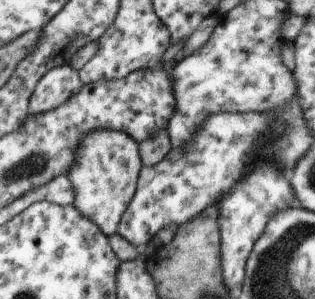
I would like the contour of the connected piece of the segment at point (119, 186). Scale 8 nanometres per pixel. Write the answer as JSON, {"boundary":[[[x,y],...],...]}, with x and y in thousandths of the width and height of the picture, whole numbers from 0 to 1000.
{"boundary":[[[375,435],[289,438],[289,448],[273,448],[257,465],[238,505],[238,542],[210,579],[235,649],[229,686],[254,709],[254,719],[302,746],[337,789],[368,779],[387,716],[403,702],[413,669],[425,659],[451,555],[441,478],[422,458]]]}

